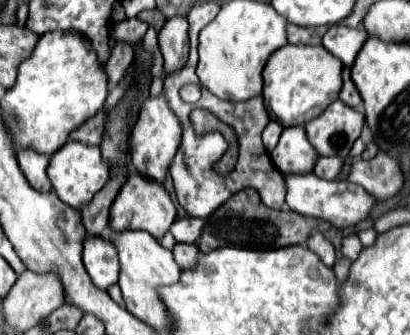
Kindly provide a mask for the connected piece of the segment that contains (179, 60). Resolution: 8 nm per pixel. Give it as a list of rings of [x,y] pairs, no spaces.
[[[173,16],[159,30],[159,48],[165,60],[165,74],[185,66],[189,56],[189,22],[185,16]]]

